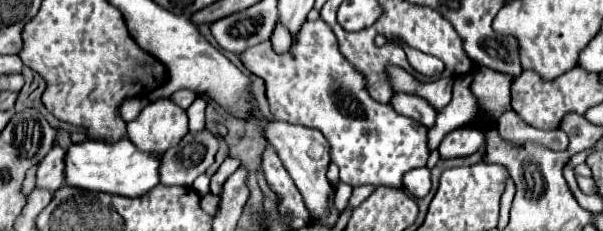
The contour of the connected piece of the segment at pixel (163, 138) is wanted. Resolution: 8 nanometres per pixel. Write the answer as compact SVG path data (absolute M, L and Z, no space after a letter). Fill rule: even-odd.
M169 97L157 99L145 107L145 111L139 113L137 119L127 123L127 137L145 151L157 151L165 153L169 147L175 147L187 133L187 115L181 107L177 107Z

